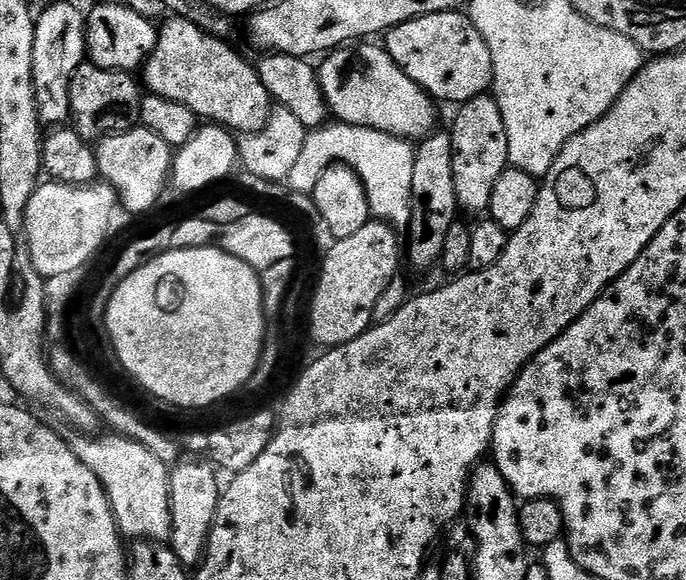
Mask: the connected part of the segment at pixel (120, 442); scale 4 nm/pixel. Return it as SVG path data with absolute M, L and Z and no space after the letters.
M76 434L73 435L74 438L71 437L70 443L74 454L83 464L90 466L90 470L94 470L94 474L102 482L121 537L132 542L167 541L172 529L169 508L169 465L162 458L158 458L158 454L154 454L129 436L104 435Z

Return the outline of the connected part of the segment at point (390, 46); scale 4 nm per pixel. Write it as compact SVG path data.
M463 11L435 12L408 20L397 28L391 28L382 40L383 47L388 49L390 58L409 76L422 90L428 93L433 100L443 102L449 100L453 106L466 103L470 98L478 98L485 95L492 86L492 59L490 50L478 34L474 22Z

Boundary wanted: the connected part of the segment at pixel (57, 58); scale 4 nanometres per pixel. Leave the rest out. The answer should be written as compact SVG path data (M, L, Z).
M52 4L44 13L35 17L36 37L32 55L32 77L36 92L36 109L40 115L41 125L60 126L69 119L70 82L74 70L85 63L88 43L86 42L85 13L79 12L72 4Z

